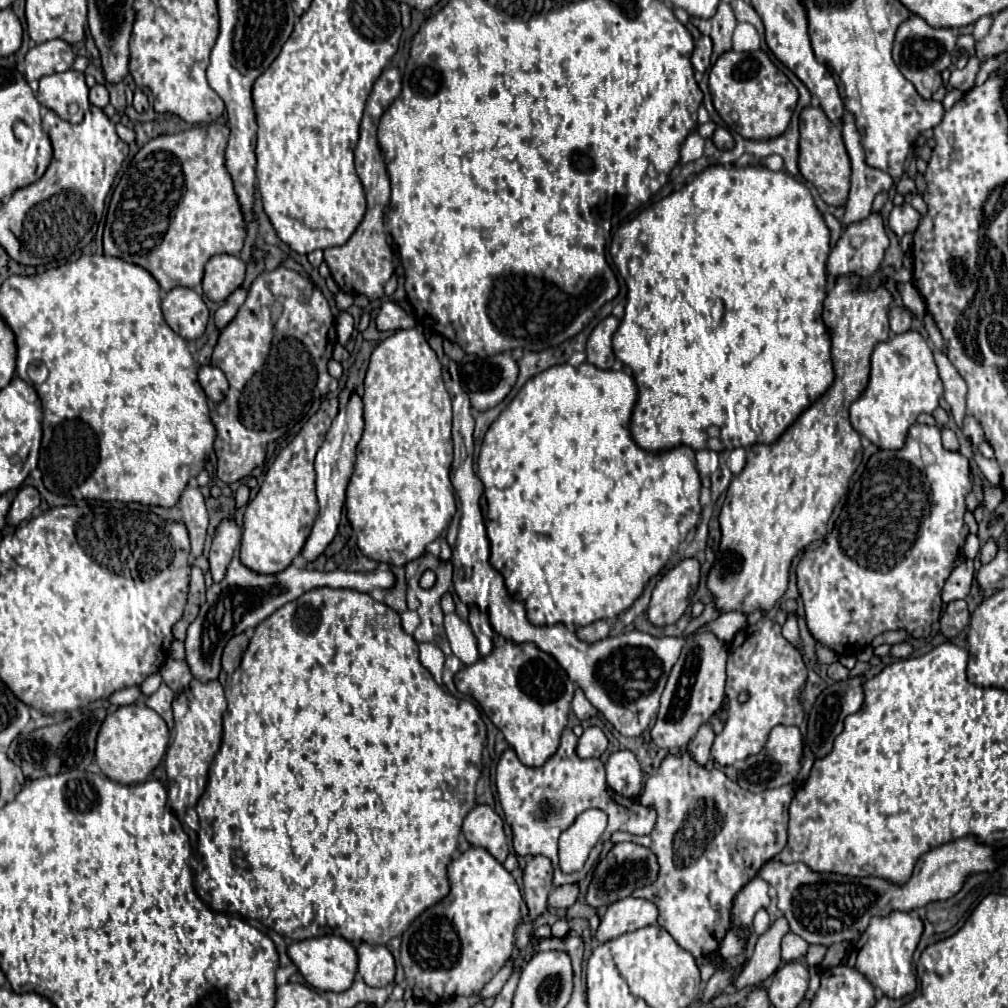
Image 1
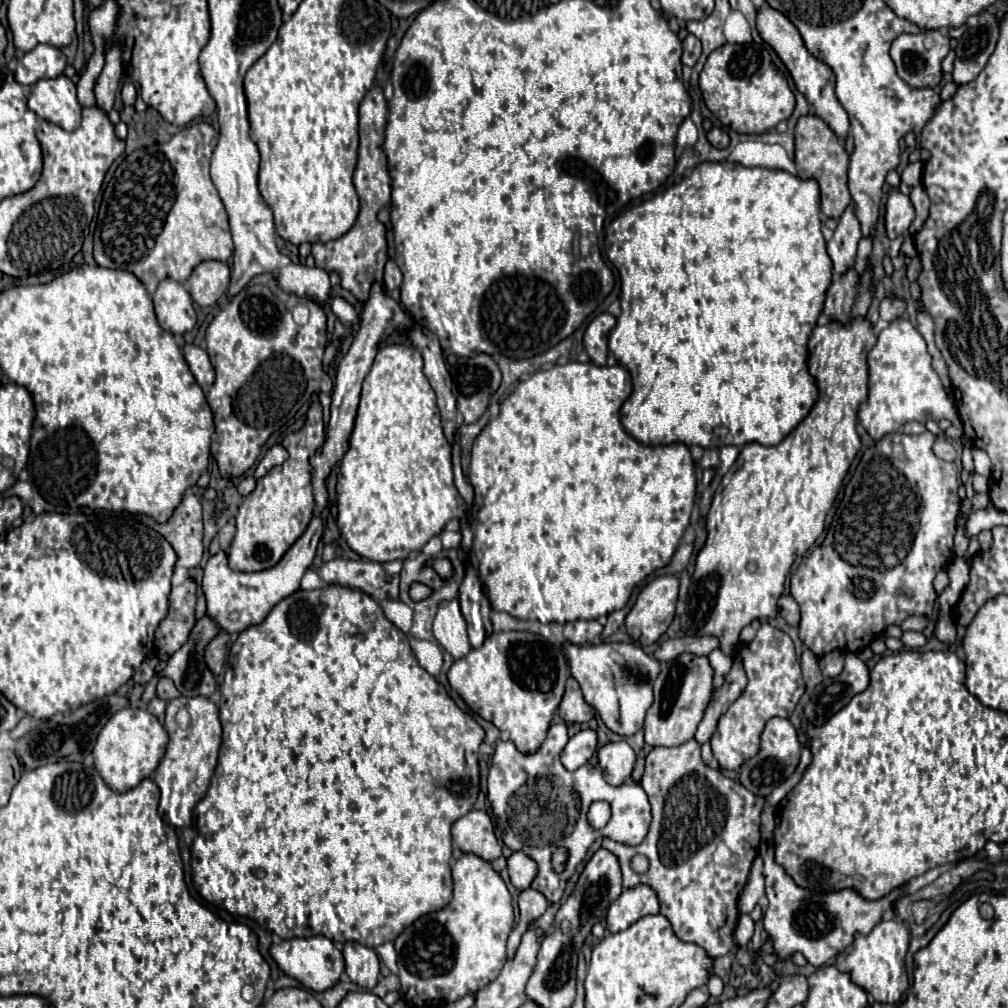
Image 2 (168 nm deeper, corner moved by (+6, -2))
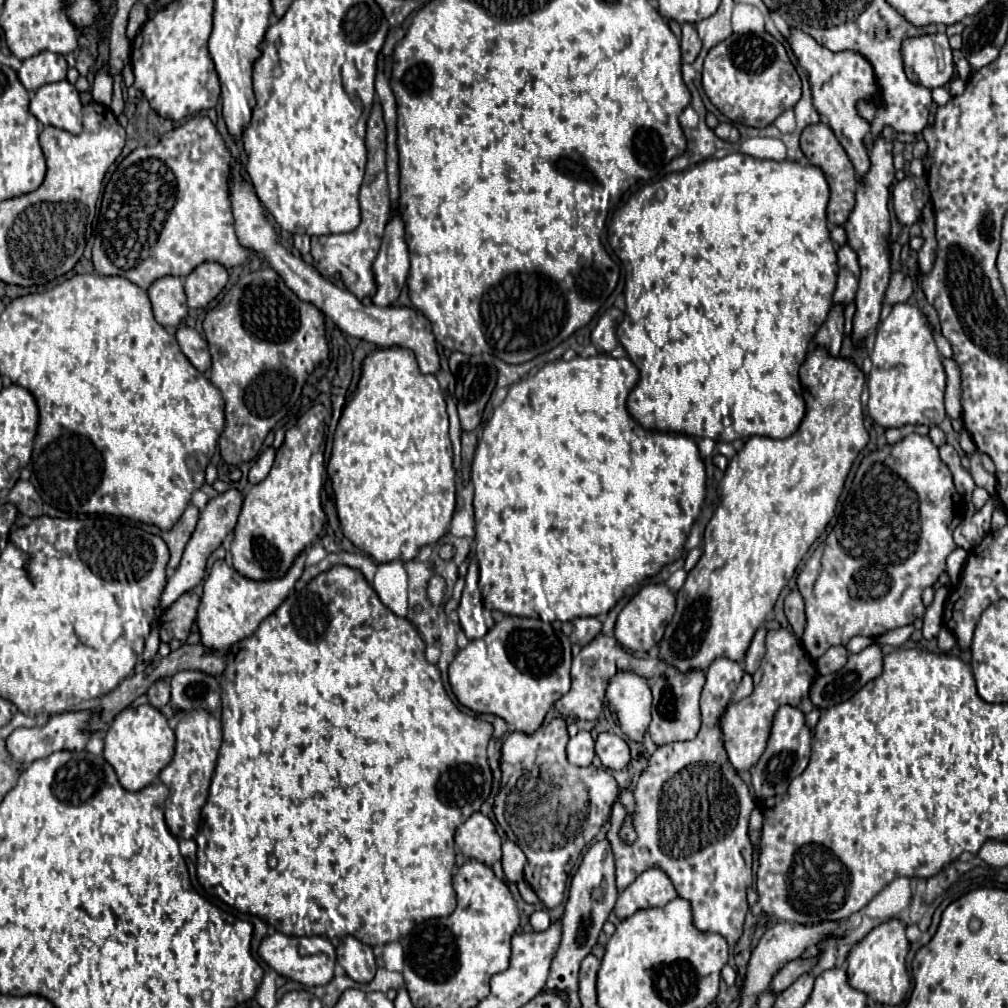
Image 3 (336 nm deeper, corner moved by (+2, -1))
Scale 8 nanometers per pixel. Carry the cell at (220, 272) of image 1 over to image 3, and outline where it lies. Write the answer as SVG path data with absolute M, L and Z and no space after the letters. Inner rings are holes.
M202 263L186 279L184 289L188 297L188 307L206 307L218 297L218 293L228 283L228 271L220 263Z

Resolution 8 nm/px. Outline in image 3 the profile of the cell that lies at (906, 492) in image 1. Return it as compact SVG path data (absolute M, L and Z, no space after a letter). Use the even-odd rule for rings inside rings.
M912 433L908 437L904 437L900 443L896 445L884 445L872 453L868 453L858 471L856 471L856 477L852 481L852 487L842 503L842 513L838 515L838 521L832 529L832 533L826 537L826 547L824 547L824 553L822 553L822 569L820 569L820 575L818 579L814 581L812 589L806 587L802 591L802 597L804 597L804 603L806 603L806 629L804 629L804 635L802 635L802 645L804 649L808 651L808 655L812 659L818 659L820 655L824 655L830 647L834 645L846 645L852 637L856 635L864 635L864 637L870 637L870 639L876 639L880 635L884 635L886 631L892 631L896 627L904 627L904 625L912 625L916 619L924 617L924 605L922 605L922 591L926 587L934 587L940 573L946 571L946 557L956 549L956 543L952 539L952 533L954 529L958 527L958 523L962 521L964 517L964 509L962 509L962 497L958 495L956 487L954 487L954 479L952 479L952 471L948 469L948 465L940 459L938 455L938 447L932 443L930 437L922 437L918 433Z

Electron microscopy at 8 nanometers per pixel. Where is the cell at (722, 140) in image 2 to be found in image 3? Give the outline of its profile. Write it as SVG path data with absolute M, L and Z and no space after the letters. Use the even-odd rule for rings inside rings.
M720 123L720 125L714 129L714 133L716 133L720 139L724 139L724 141L738 141L738 139L740 139L738 129L736 129L734 125L730 125L730 123Z

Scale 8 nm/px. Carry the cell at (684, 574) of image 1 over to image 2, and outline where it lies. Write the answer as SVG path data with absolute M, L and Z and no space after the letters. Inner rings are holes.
M660 576L646 584L632 610L628 612L624 626L626 634L640 646L654 644L674 620L674 606L678 598L678 578Z

